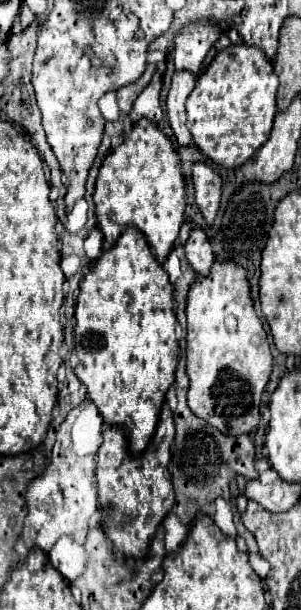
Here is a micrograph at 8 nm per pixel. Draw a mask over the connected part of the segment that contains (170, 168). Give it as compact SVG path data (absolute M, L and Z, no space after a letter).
M140 119L126 141L106 155L100 173L96 177L94 203L98 227L106 243L114 243L120 231L128 225L138 227L148 245L154 249L158 263L162 265L174 247L178 229L184 221L186 197L180 157L174 151L170 139L148 119Z

